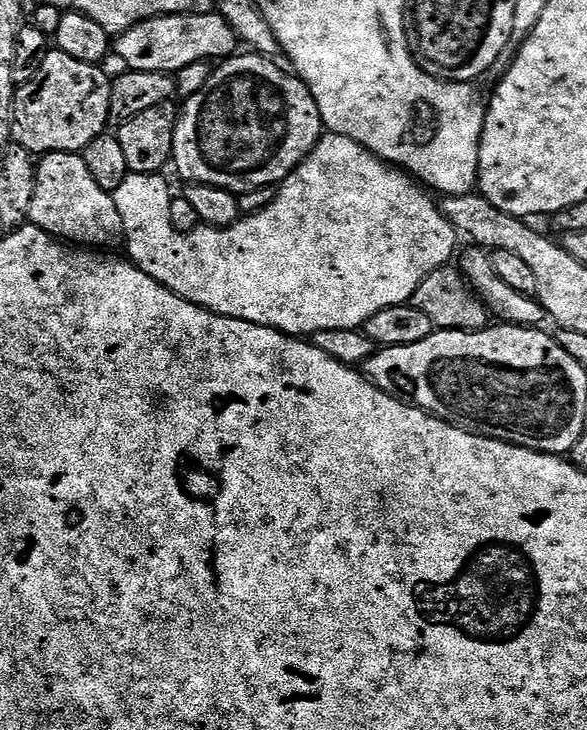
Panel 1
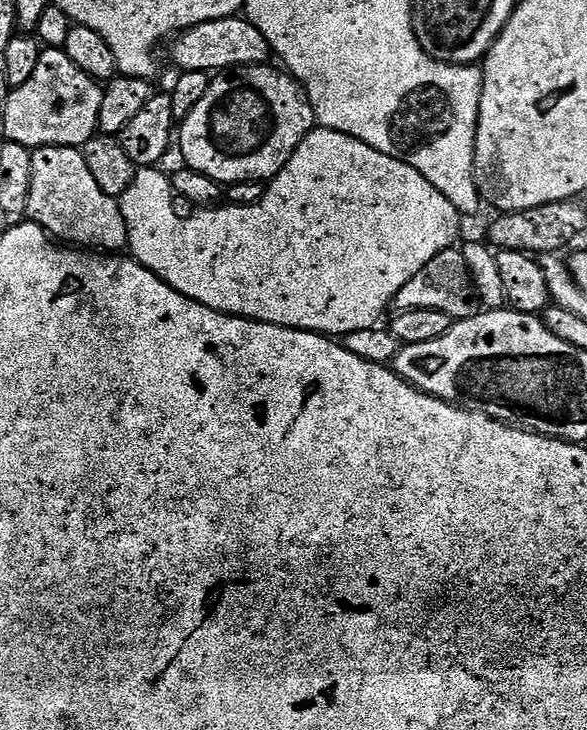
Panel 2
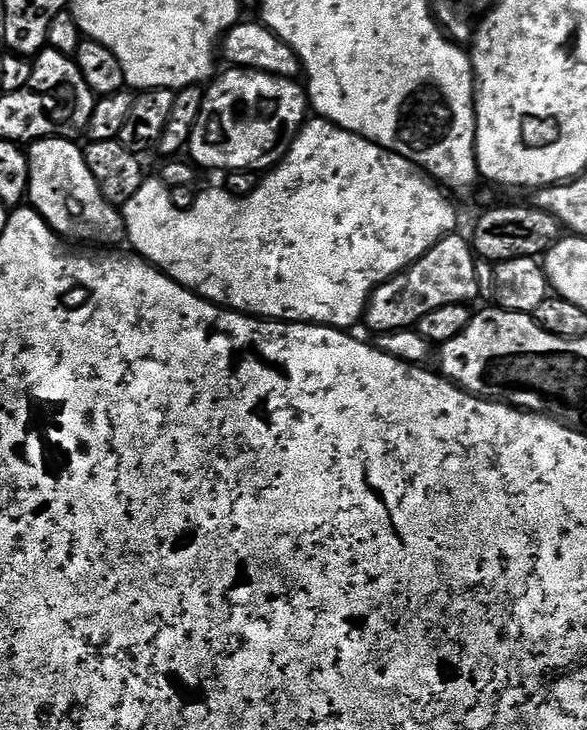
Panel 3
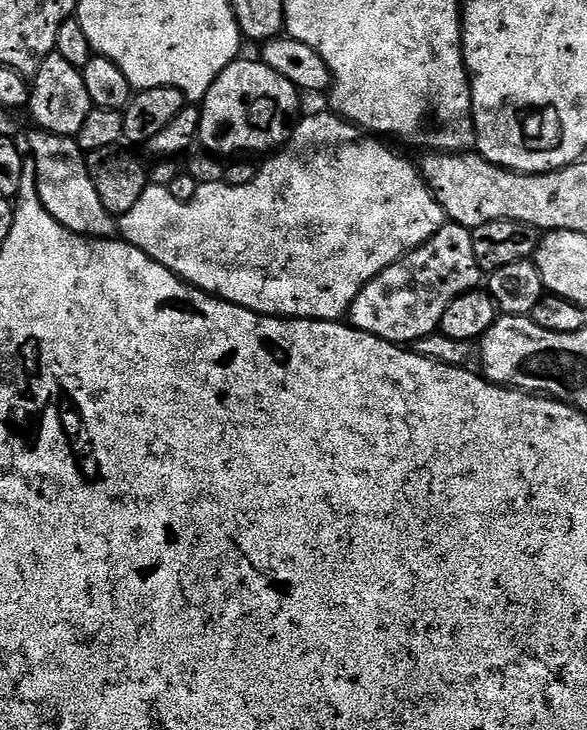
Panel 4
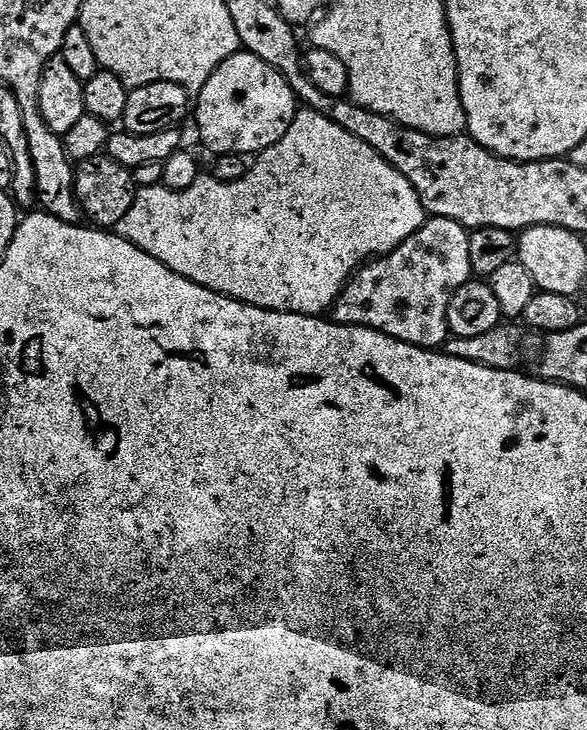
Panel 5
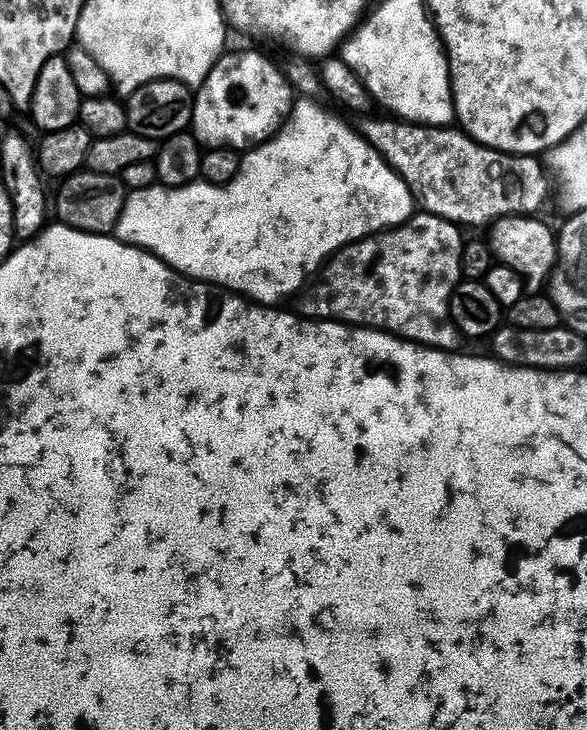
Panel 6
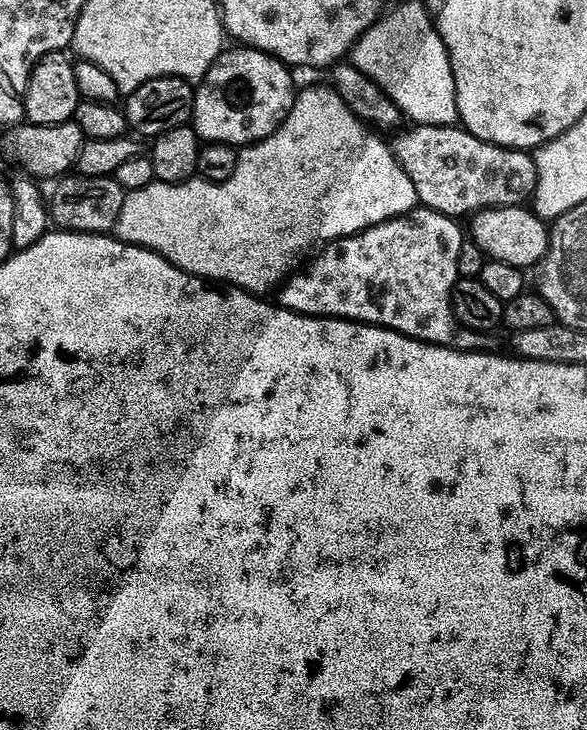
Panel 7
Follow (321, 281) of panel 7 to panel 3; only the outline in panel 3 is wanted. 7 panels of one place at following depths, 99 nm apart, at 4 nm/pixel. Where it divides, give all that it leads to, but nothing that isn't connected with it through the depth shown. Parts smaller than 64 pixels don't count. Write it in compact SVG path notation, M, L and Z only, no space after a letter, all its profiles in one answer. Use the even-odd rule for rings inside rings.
M460 234L443 236L432 249L418 262L399 272L394 278L390 278L382 286L372 291L372 297L368 299L368 308L364 311L363 323L373 328L373 333L393 332L403 328L415 328L417 322L426 318L430 310L438 310L447 304L468 304L480 292L480 276L476 273L477 257L474 255L471 243L464 240Z

